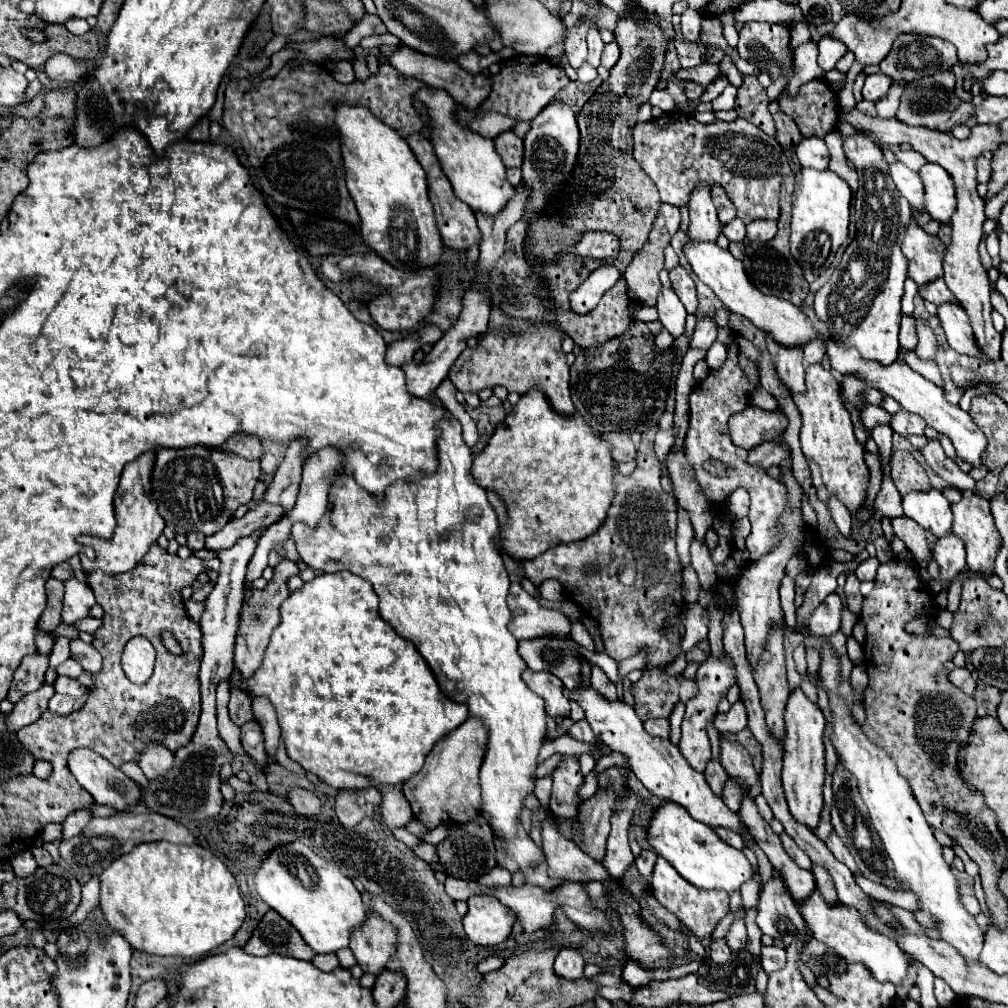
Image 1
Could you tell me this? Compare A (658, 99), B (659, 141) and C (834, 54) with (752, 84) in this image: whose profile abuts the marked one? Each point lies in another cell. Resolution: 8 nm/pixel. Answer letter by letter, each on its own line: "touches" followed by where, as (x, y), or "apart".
A: apart
B: touches (756, 126)
C: apart

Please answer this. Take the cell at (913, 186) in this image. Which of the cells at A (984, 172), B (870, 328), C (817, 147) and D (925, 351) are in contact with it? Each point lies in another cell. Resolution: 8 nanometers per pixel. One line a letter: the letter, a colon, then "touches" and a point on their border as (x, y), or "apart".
A: apart
B: touches (896, 189)
C: apart
D: apart

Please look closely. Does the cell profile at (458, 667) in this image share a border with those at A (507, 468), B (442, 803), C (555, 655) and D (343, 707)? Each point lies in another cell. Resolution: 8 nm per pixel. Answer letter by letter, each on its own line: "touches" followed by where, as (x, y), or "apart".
A: touches (473, 477)
B: touches (483, 758)
C: touches (520, 655)
D: touches (401, 636)

